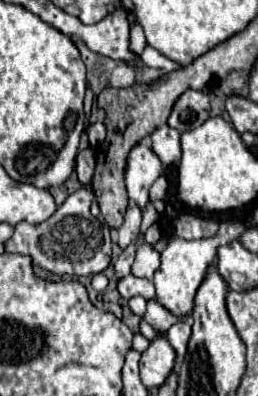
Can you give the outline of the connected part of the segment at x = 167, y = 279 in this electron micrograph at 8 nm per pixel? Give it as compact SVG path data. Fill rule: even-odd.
M219 230L215 236L203 238L203 240L183 240L183 238L169 240L169 244L161 252L161 266L153 276L155 290L157 290L157 302L161 302L175 316L191 314L193 298L195 298L199 284L205 278L207 266L215 262L217 248L223 246L223 244L229 244L233 238L235 238L233 232Z

